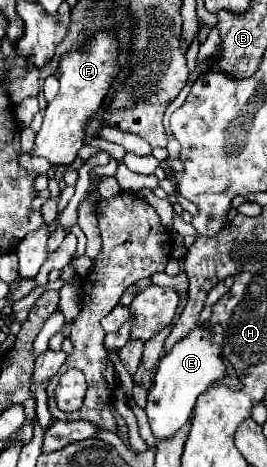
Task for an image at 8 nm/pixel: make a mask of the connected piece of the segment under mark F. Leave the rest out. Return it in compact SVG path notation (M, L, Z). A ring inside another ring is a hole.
M98 33L86 49L70 51L62 55L58 67L60 91L44 109L42 129L36 133L34 147L30 151L32 157L44 157L54 167L70 165L76 159L80 145L84 143L84 125L98 111L102 99L106 97L112 77L118 73L118 57L116 57L116 41L106 41L106 33Z

